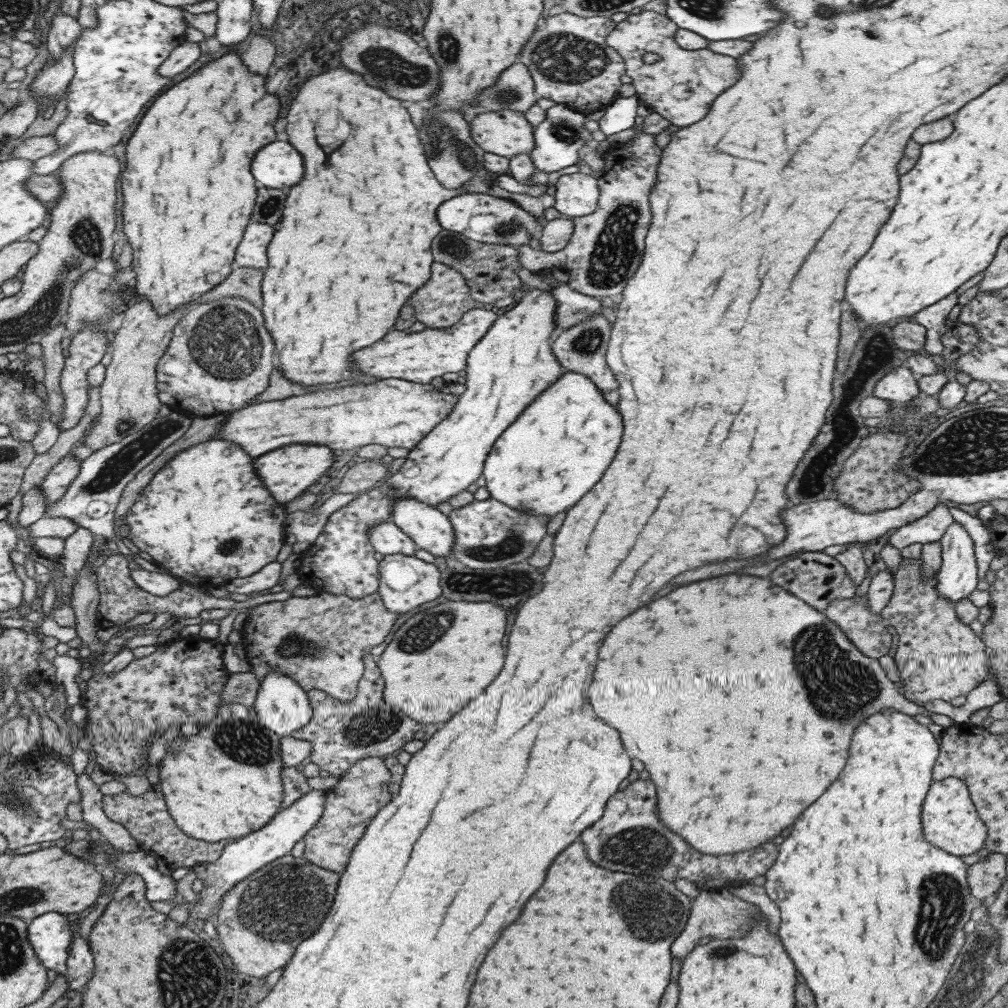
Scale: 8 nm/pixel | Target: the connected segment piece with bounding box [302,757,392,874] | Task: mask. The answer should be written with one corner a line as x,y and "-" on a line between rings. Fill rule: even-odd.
380,757
357,760
337,778
337,783
325,791
323,811
317,823
303,837
302,857
324,870
341,874
367,824
373,816
391,799
388,792
390,772

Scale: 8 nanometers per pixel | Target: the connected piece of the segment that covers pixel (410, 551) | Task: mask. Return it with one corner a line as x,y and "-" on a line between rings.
385,520
377,526
371,526
367,530
369,544
377,554
389,556
391,554
403,554
403,556
414,556
417,549
415,543
401,532
393,521

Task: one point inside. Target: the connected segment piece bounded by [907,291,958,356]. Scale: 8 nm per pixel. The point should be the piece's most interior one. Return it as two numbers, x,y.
932,318

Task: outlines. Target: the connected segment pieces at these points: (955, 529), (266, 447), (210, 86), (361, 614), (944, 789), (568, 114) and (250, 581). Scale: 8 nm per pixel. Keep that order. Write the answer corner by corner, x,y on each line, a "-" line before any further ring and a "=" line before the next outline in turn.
955,521
947,526
938,542
941,562
935,575
935,590
954,606
957,600
967,598
975,590
978,581
973,542
=
388,378
371,384
309,392
232,411
217,429
215,439
229,440
253,459
289,444
321,445
331,450
381,444
409,450
449,415
464,391
465,385
457,382
445,382
436,388
430,383
=
232,49
207,62
199,72
167,92
163,91
139,120
125,146
126,165
120,177
122,232
132,252
134,298
147,300
157,316
165,316
197,300
229,276
234,266
234,252
257,198
255,180
249,174
249,160
263,144
275,140
271,128
277,108
277,98
265,96
263,78
249,72
=
325,590
312,596
262,603
247,612
240,630
244,660
259,683
273,670
293,678
304,691
317,689
337,700
349,701
356,694
364,670
363,656
383,642
395,615
385,611
377,592
353,599
=
955,777
932,781
921,804
920,820
923,839
953,856
975,854
987,837
986,827
975,811
967,786
=
555,103
554,106
547,108
545,119
534,128
533,150
529,152
535,170
549,174
571,164
577,164
579,148
592,139
591,132
583,124
586,120
585,115
575,110
573,105
=
277,561
269,562
251,576
232,578
228,581
227,590
229,593
247,595
252,592
262,592
261,590
267,590
267,588
271,589
278,582
282,565

